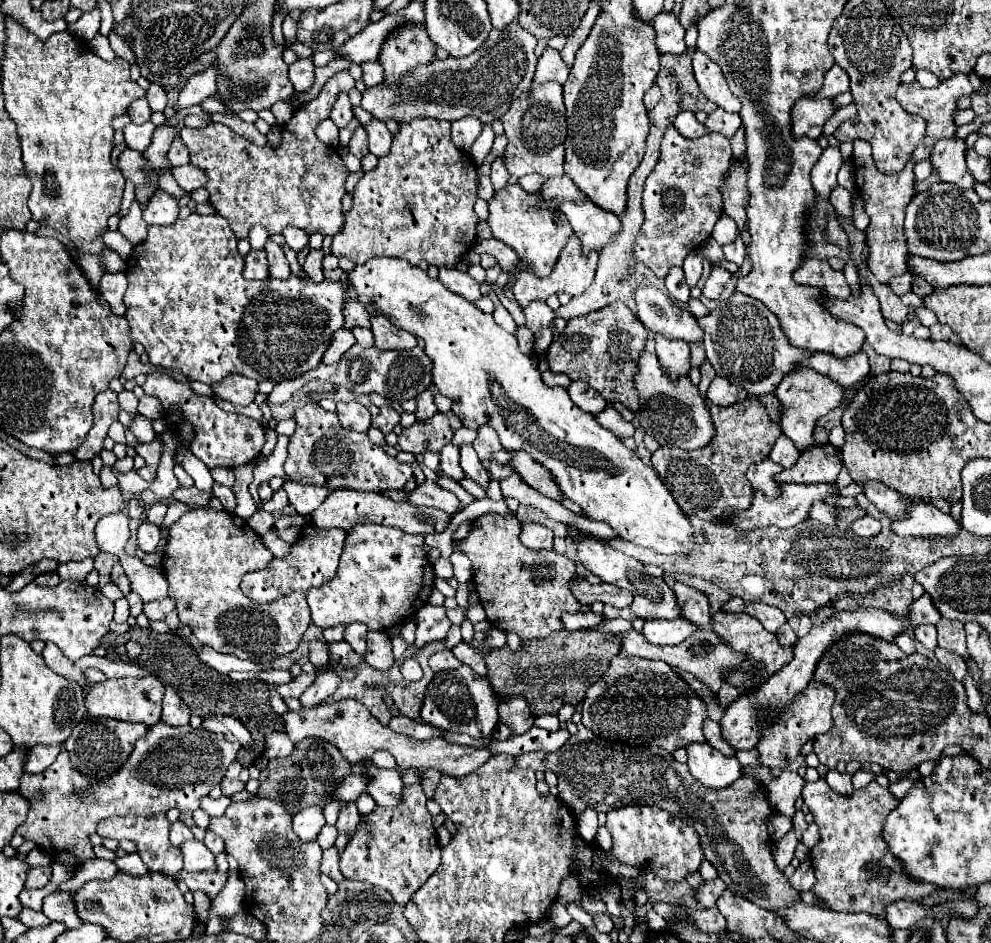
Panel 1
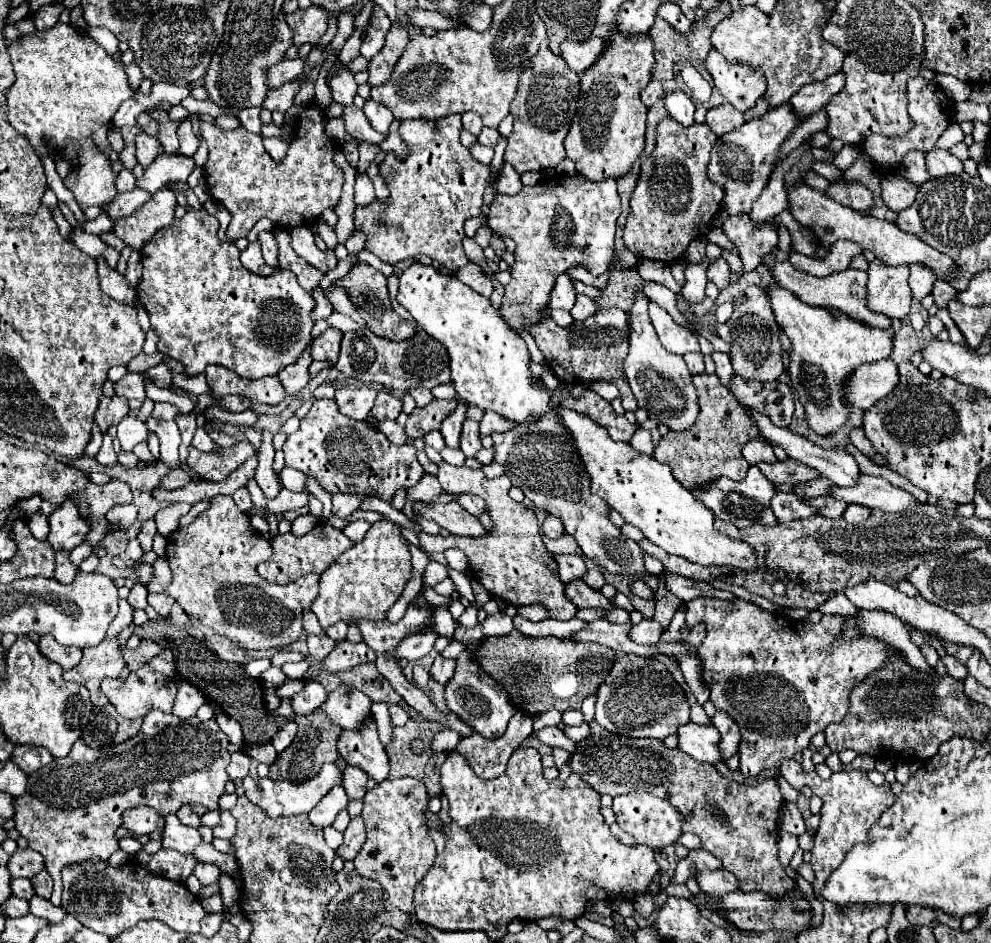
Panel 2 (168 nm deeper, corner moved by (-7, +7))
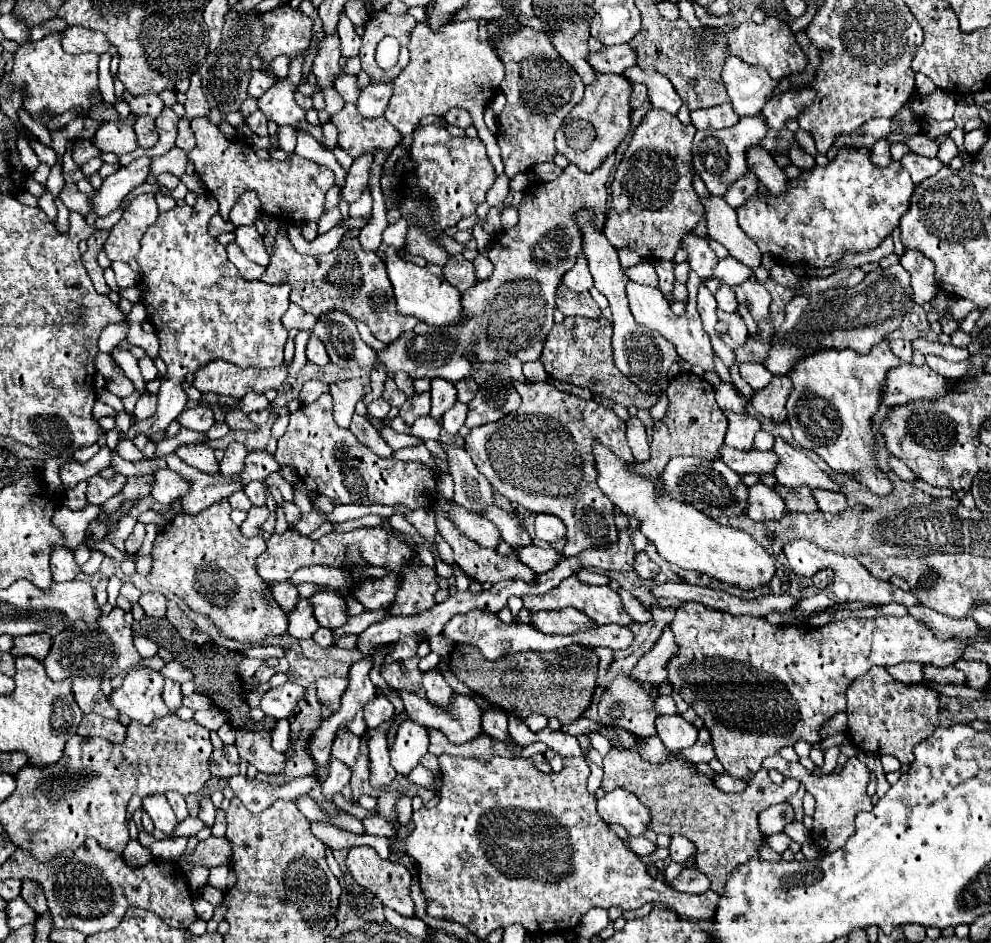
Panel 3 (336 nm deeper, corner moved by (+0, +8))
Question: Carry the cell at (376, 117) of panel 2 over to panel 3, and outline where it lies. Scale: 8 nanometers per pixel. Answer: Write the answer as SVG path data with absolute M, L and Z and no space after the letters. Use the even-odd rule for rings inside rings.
M383 81L383 83L369 83L367 87L363 87L361 97L357 101L359 113L363 117L381 117L389 105L389 99L393 95L393 83L391 81Z

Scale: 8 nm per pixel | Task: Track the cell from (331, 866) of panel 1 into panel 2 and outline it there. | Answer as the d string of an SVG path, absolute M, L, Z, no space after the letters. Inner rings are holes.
M356 816L356 818L350 820L348 828L344 830L344 842L336 850L336 854L342 856L344 860L354 860L356 852L364 844L364 840L366 840L366 836L364 836L364 822L362 822L362 816Z

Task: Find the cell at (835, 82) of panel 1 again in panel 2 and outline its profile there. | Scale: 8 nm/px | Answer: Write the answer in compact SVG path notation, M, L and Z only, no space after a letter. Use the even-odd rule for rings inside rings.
M840 70L834 76L828 76L828 80L812 82L812 84L800 88L800 92L796 92L792 96L790 104L796 112L800 112L800 116L810 116L816 110L820 110L824 104L828 104L830 98L844 88L844 84L846 84L846 76Z

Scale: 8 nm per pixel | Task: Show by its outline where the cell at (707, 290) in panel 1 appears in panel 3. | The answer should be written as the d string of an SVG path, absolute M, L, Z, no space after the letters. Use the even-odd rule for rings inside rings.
M685 233L681 237L681 249L685 249L691 269L701 279L707 279L719 261L717 255L713 253L713 249L709 247L709 241L705 237L695 235L695 233Z

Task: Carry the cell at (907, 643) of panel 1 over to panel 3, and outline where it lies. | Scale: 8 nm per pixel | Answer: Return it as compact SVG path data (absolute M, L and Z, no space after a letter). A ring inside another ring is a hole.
M901 663L895 669L897 669L897 673L893 677L901 679L903 683L921 683L923 681L921 663Z

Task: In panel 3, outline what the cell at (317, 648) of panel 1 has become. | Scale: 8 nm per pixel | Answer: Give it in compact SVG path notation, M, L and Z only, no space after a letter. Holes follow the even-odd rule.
M271 581L271 595L275 597L275 601L283 607L283 611L293 611L295 603L299 601L299 593L297 593L297 587L293 587L291 583L283 581L283 583L277 583L277 581Z

